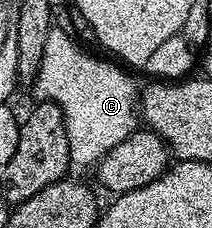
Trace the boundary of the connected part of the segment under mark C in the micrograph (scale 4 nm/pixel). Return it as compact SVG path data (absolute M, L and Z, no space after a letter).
M53 28L46 35L46 48L42 54L42 67L38 67L38 75L34 82L36 97L45 101L53 101L62 107L66 139L70 143L71 168L88 169L99 165L102 158L111 149L118 147L122 139L126 139L138 128L138 85L132 82L127 68L121 67L115 60L103 61L92 53L87 53L85 46L77 38L66 35L58 28Z

